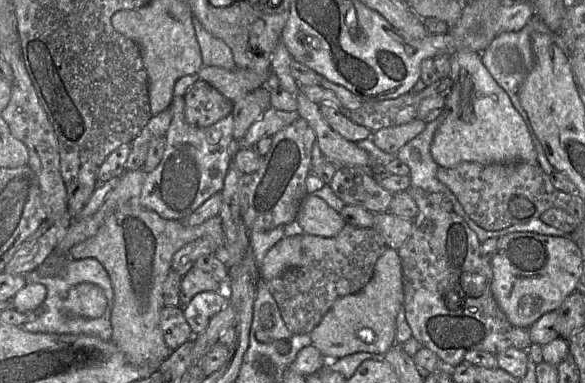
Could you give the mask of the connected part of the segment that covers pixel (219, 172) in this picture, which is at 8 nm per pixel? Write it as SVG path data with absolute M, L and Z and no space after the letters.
M173 97L173 117L166 137L166 145L161 161L157 167L146 175L143 182L139 205L147 210L156 212L162 219L181 221L192 214L200 205L213 195L220 193L223 188L224 178L231 164L234 140L234 120L232 113L215 124L196 128L190 126L184 117L184 97Z

